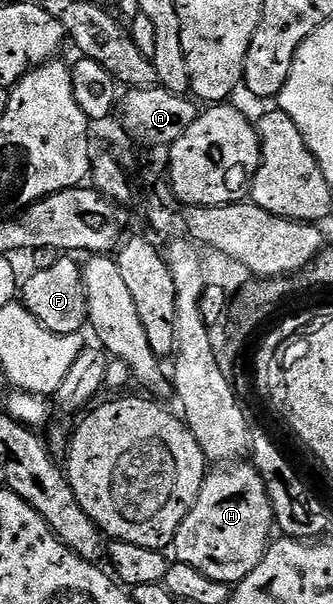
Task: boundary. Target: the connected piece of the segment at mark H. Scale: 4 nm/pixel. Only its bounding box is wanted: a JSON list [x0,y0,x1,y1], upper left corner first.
[170,463,274,587]

